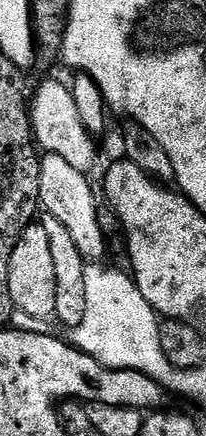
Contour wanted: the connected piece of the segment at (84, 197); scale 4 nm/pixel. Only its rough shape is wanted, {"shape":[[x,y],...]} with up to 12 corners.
{"shape":[[57,154],[40,159],[40,205],[85,260],[106,254],[96,194]]}

